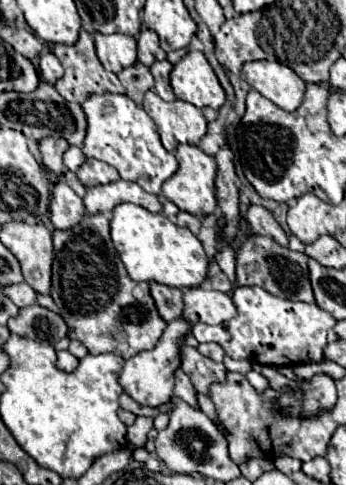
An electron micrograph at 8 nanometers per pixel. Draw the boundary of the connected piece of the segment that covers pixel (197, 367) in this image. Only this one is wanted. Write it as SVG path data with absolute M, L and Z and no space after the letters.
M188 345L182 347L182 371L192 379L196 391L204 395L208 395L214 381L224 383L226 379L226 369L222 363L204 357L198 349Z

